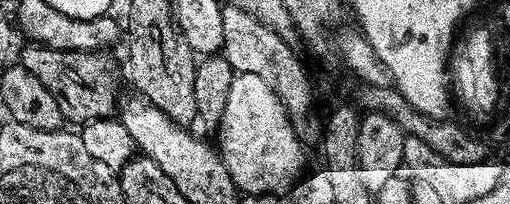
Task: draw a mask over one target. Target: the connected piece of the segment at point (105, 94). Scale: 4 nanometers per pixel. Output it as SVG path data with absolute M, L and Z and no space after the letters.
M25 45L19 63L46 86L62 110L62 117L73 125L84 125L92 119L110 118L118 110L117 75L108 54L101 51L60 51L40 45Z

